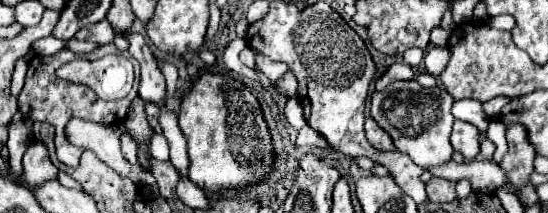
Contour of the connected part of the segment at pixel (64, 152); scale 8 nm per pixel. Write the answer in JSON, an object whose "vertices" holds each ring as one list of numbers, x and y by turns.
{"vertices":[[63,49,63,51,59,51,57,55,51,55,51,57,43,57,43,55,33,57,29,61,29,71,27,71,27,77,25,77,25,85,23,85,23,89,21,89,19,97,17,97,17,103,19,103,19,111,21,111,21,115,25,119,31,119,33,123,51,123,55,127,55,131,59,135,59,151,57,151,59,161,69,165,69,167,77,167,83,149,81,147,73,147,67,141,67,135,65,135,67,123,73,117,79,117,79,119,85,119,85,121,95,121,95,123,101,123,101,125,121,123,127,117,131,101,137,97,137,81,135,81,131,93,125,99,103,101,103,99,99,99,95,95,93,89,89,89,85,85,79,85,79,83,71,83,71,81,59,79,55,75,55,71,61,65,69,63,71,59,73,59,73,53,69,49]]}

